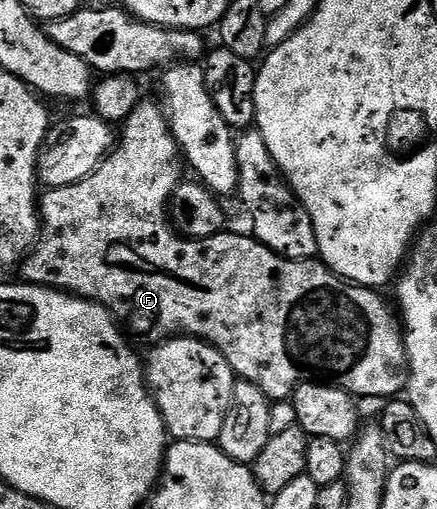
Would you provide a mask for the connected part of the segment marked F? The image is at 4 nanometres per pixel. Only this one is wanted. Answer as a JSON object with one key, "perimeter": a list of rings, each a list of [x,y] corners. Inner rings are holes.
{"perimeter":[[[142,101],[126,116],[120,129],[122,130],[119,130],[119,137],[116,139],[113,149],[83,180],[79,180],[75,184],[67,184],[63,188],[46,189],[40,195],[41,232],[32,251],[25,255],[19,266],[19,271],[21,270],[22,276],[25,277],[22,279],[26,283],[35,286],[51,286],[58,290],[64,290],[67,294],[75,294],[78,298],[86,298],[88,302],[98,302],[134,339],[136,339],[135,337],[146,338],[149,344],[156,344],[165,341],[166,338],[178,336],[202,338],[224,356],[227,364],[233,369],[234,375],[240,381],[255,384],[255,388],[259,388],[271,400],[292,399],[293,391],[298,386],[314,380],[324,380],[326,383],[346,390],[348,394],[352,394],[358,399],[383,398],[382,400],[389,400],[404,391],[405,384],[409,381],[409,363],[405,352],[403,326],[391,306],[391,311],[389,311],[388,304],[377,295],[380,293],[376,289],[345,281],[320,260],[300,262],[279,256],[248,233],[245,235],[222,232],[210,238],[187,238],[178,234],[170,219],[168,208],[169,199],[173,197],[175,188],[183,181],[183,175],[181,175],[183,159],[175,136],[169,127],[169,122],[165,118],[165,111],[156,101]]]}

